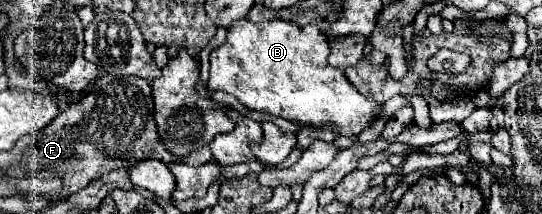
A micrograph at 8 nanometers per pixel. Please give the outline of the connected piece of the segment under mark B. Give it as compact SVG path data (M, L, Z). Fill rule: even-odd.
M235 20L227 28L227 40L225 44L217 46L211 52L211 72L207 80L209 90L221 90L237 96L247 108L259 110L265 114L281 116L285 120L291 120L299 126L315 126L315 128L329 128L339 134L351 136L361 134L373 120L375 114L383 110L381 104L367 100L361 96L351 82L345 78L345 74L327 62L329 44L319 34L319 28L309 26L297 26L285 20L269 20L269 22L251 22L251 20Z

